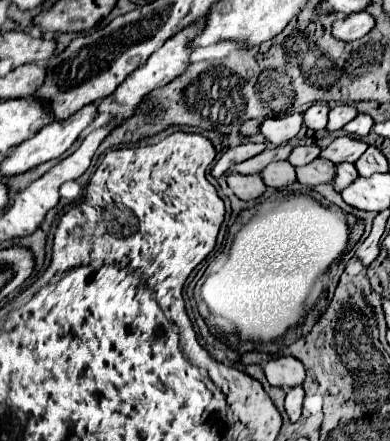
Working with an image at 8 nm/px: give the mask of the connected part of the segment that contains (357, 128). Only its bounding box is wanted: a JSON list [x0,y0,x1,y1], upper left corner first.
[344,114,374,138]

